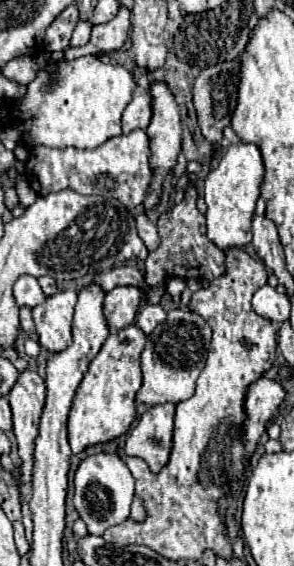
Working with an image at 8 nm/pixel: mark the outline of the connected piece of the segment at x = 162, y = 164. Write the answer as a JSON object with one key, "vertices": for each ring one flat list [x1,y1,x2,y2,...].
{"vertices":[[151,82,151,108,153,108,153,116,151,116,151,124,147,126,147,136,151,142,151,168,153,168,153,182,149,188,149,196,143,202,143,210,151,210,157,202,159,202,159,194,161,194,161,182,165,178,165,174,175,166,177,162,177,154,181,150,181,114,179,114,179,104,175,102,175,96,169,88,167,82]]}

